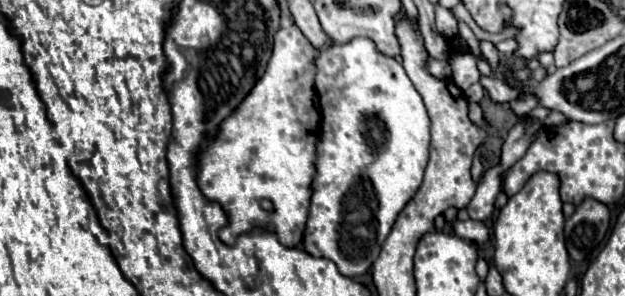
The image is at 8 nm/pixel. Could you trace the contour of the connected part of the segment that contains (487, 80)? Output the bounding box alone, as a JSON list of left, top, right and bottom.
[479,75,523,103]

